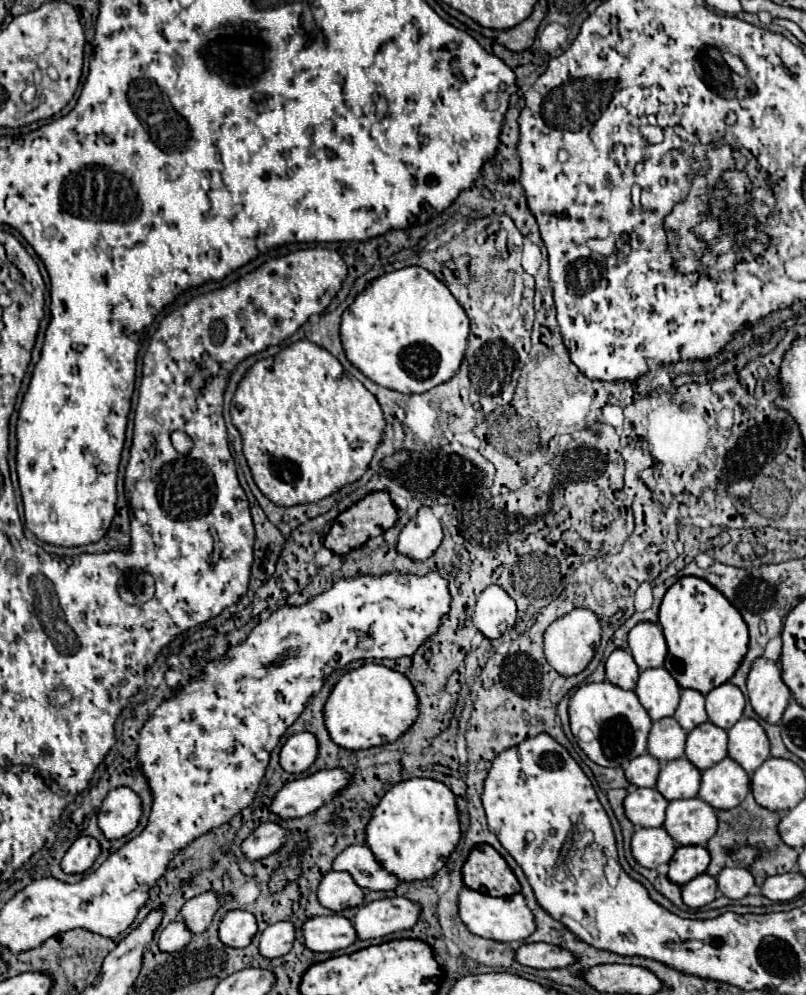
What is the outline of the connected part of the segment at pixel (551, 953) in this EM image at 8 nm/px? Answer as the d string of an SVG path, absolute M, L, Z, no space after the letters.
M523 944L515 952L515 962L529 968L563 968L575 962L571 952L551 944Z

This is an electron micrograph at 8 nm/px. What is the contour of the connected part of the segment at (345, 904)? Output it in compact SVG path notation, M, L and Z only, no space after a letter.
M329 872L317 888L317 898L321 906L341 912L359 906L363 902L363 892L347 872Z

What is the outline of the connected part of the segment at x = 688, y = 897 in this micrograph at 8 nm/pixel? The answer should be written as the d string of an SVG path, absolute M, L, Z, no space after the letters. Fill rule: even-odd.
M699 874L697 878L693 878L691 882L687 882L681 888L681 896L683 896L683 902L691 910L699 910L699 908L707 906L709 902L713 902L717 898L715 878L707 876L707 874Z

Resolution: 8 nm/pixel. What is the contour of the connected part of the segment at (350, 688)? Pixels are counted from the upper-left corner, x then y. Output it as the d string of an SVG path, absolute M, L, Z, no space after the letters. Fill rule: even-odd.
M363 664L345 672L323 706L323 720L331 740L349 750L363 750L387 742L395 742L417 718L417 696L411 682L385 666Z

